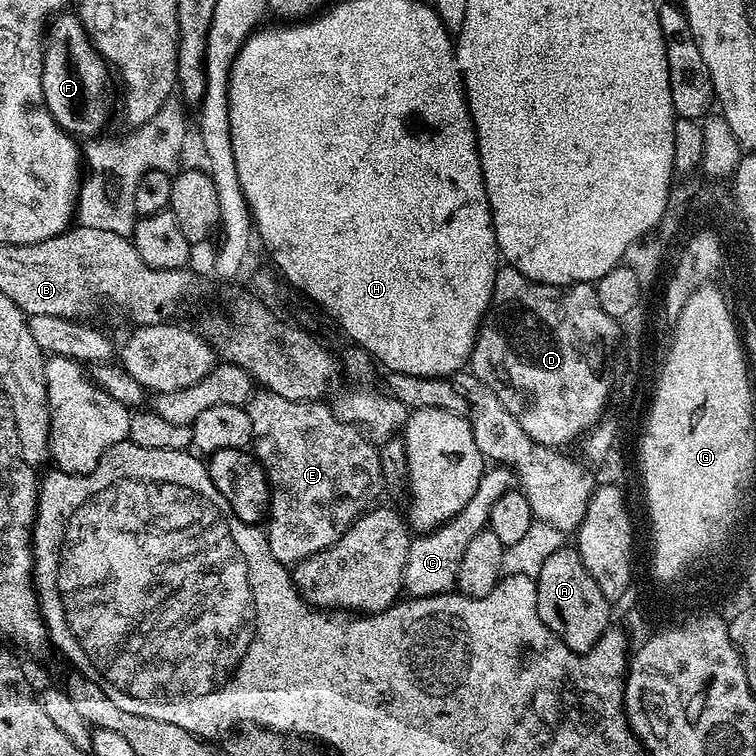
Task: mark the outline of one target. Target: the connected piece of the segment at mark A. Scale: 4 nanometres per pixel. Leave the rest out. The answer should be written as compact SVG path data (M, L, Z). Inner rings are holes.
M575 547L560 548L550 558L546 558L542 570L535 576L536 605L542 622L572 652L589 652L602 638L604 631L610 626L608 608L610 602L598 590L598 582L590 578L586 566Z

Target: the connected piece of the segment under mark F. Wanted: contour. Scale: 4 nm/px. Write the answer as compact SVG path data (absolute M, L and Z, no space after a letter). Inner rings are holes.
M64 10L51 21L44 41L42 94L56 125L73 137L96 138L112 116L114 76L72 10Z

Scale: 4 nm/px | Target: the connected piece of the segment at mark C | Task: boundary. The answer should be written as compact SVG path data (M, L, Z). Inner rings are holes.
M492 466L482 474L478 482L478 490L474 490L474 498L462 506L462 510L447 524L432 532L420 534L413 539L404 571L404 592L409 597L437 596L446 594L456 588L458 565L462 563L462 554L466 554L466 546L483 528L488 527L488 515L494 510L494 502L502 498L502 494L513 491L514 473L507 466Z

